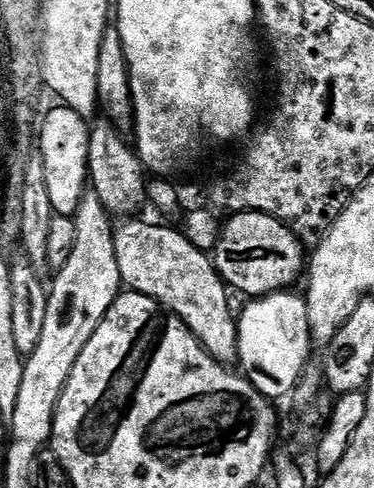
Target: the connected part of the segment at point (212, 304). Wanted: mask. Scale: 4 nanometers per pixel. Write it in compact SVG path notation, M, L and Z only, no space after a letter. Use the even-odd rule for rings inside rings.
M128 219L121 222L120 226L118 224L113 228L113 246L116 247L116 257L117 266L120 267L120 273L123 280L123 284L133 292L148 295L155 301L160 302L166 309L170 310L171 313L177 314L179 318L185 323L185 325L196 335L198 341L203 347L208 351L213 358L217 359L218 362L225 365L235 364L238 360L238 324L237 316L235 310L232 311L228 295L230 296L228 287L226 283L219 276L218 272L215 271L214 262L209 257L209 254L200 248L195 247L189 239L187 239L186 234L182 232L179 228L172 229L164 225L156 225L154 223L146 223L144 221L134 221L138 219Z

